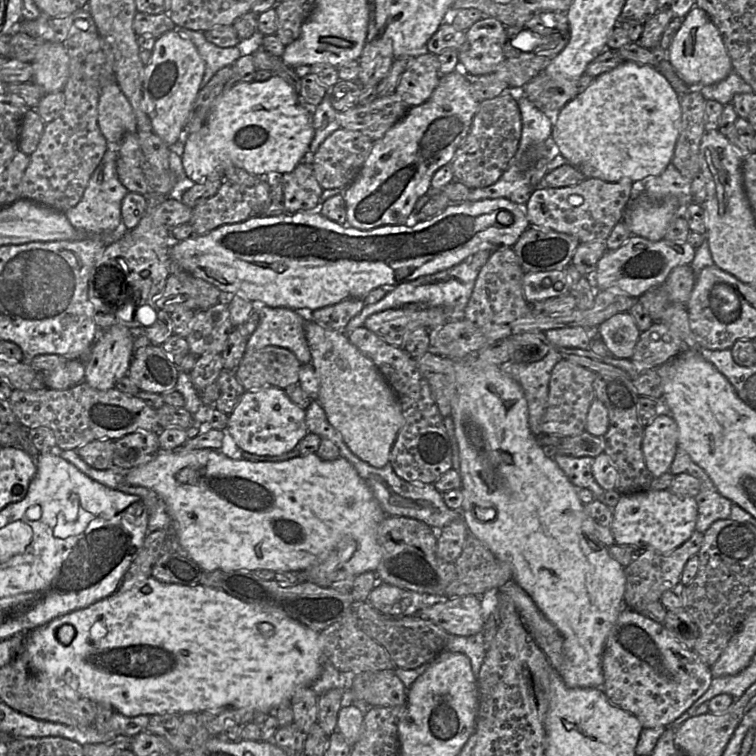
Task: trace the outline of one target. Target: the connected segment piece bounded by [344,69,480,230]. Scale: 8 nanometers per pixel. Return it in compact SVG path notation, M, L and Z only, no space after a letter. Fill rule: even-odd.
M461 69L443 75L430 98L415 107L394 124L384 136L375 141L372 150L364 162L359 174L346 188L347 225L361 230L371 230L383 225L400 225L410 222L414 217L417 200L431 189L434 173L446 164L450 164L457 148L466 138L480 102L472 95L472 78Z

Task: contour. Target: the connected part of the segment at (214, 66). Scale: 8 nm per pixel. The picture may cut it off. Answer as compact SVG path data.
M176 26L174 30L180 36L193 42L204 61L204 76L200 84L200 89L211 80L217 71L225 66L234 64L242 56L242 51L236 46L221 48L209 42L205 38L204 32L180 26Z

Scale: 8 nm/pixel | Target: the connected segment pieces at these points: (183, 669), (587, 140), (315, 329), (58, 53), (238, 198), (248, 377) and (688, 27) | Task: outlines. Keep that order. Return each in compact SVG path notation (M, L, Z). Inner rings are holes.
M150 577L136 583L126 591L117 591L103 600L55 618L45 625L26 632L20 657L22 657L29 671L34 676L39 677L40 680L46 680L58 697L71 701L87 698L96 703L107 703L115 711L128 717L168 713L199 714L205 711L222 711L243 707L249 707L259 712L273 713L281 704L290 702L292 695L298 688L310 687L319 677L322 668L322 652L318 634L319 632L287 617L282 612L245 603L222 590L203 585L186 586L164 583ZM67 624L72 625L75 629L71 641L64 637L64 626Z
M623 61L613 70L594 78L593 82L582 93L569 101L554 116L551 139L558 147L560 155L567 160L568 164L578 169L586 178L598 178L606 182L632 182L634 194L636 187L640 185L641 181L647 177L660 175L671 163L675 145L680 134L681 116L679 95L657 68L632 61Z
M307 319L305 336L311 351L311 363L320 378L316 400L323 407L329 423L337 429L349 449L373 467L384 467L390 461L390 452L404 424L398 398L374 362L354 346L342 331L331 330Z
M45 41L33 61L32 82L41 86L46 94L63 91L69 77L69 55L63 43Z
M266 179L251 187L224 180L215 195L192 208L192 216L188 223L195 234L201 235L225 224L239 223L261 216L271 203L270 191L271 186Z
M266 346L244 353L234 375L246 391L270 386L285 390L289 385L299 382L301 366L290 350Z
M696 6L684 17L680 29L666 52L666 58L690 88L718 83L733 71L731 58L718 28L705 11Z

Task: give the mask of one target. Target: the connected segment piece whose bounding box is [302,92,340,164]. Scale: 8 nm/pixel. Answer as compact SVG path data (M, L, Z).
M328 95L315 108L311 108L313 116L314 136L309 147L309 151L303 158L304 163L312 164L314 155L324 140L334 131L340 128L337 115Z

